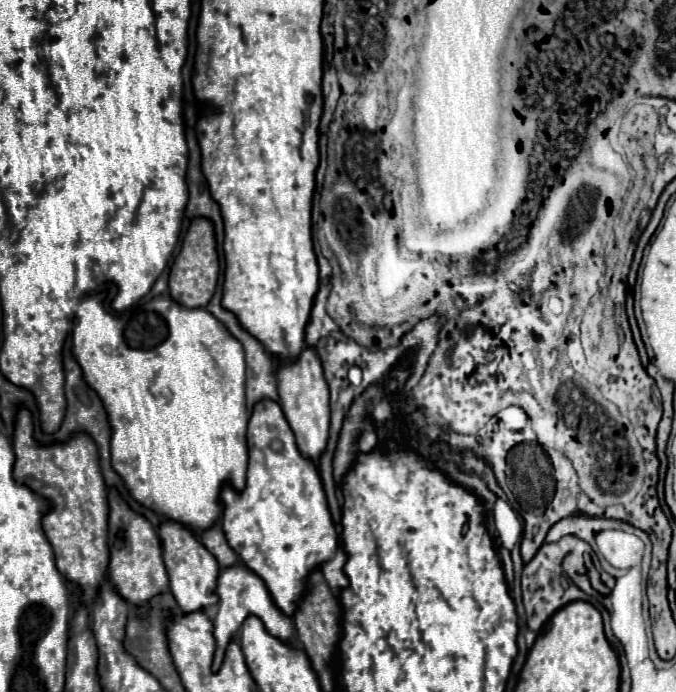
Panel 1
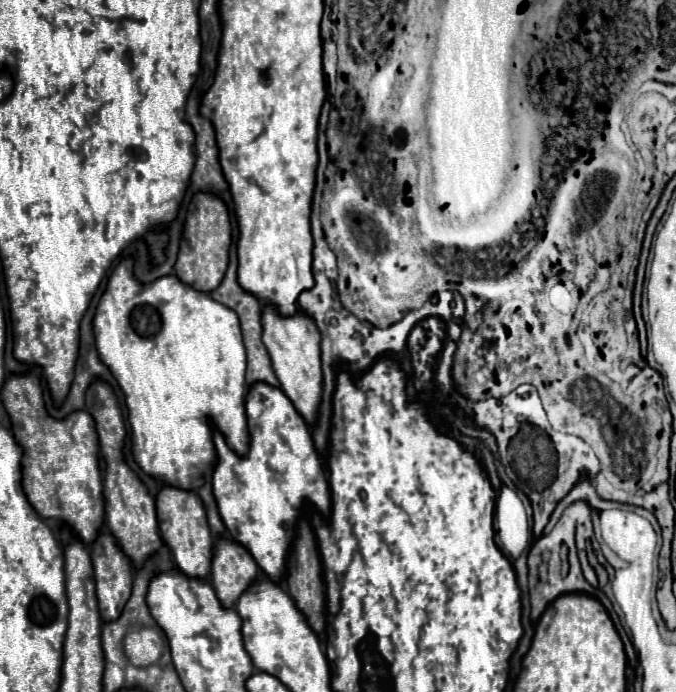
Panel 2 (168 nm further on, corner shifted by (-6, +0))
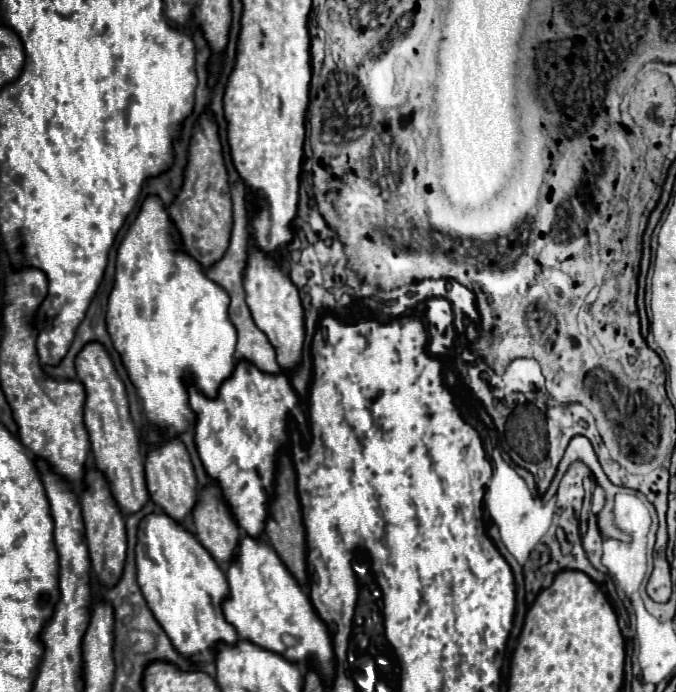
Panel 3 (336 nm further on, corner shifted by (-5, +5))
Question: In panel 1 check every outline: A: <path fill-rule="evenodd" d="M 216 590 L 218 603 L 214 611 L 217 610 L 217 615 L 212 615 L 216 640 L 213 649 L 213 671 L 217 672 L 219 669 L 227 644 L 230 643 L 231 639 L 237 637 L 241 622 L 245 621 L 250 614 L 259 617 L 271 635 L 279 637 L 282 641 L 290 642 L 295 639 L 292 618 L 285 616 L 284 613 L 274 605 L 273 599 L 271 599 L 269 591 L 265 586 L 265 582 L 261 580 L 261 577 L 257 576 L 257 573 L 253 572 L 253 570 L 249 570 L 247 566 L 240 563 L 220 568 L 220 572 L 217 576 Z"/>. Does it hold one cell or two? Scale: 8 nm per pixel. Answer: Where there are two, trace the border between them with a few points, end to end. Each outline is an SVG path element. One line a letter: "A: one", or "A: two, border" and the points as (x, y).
A: one

